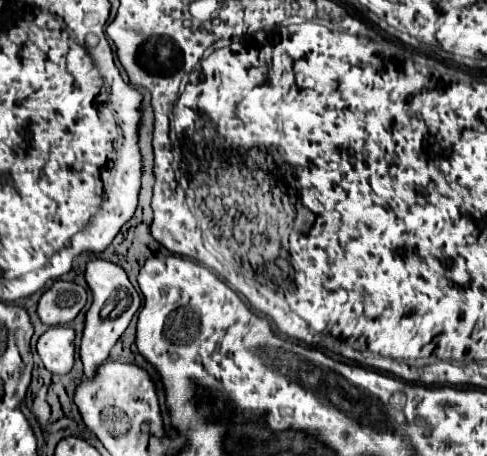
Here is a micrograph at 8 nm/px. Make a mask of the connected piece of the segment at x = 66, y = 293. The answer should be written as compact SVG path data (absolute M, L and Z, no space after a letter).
M55 280L49 290L45 290L37 304L37 314L43 324L57 326L71 322L87 302L85 288L75 282Z

